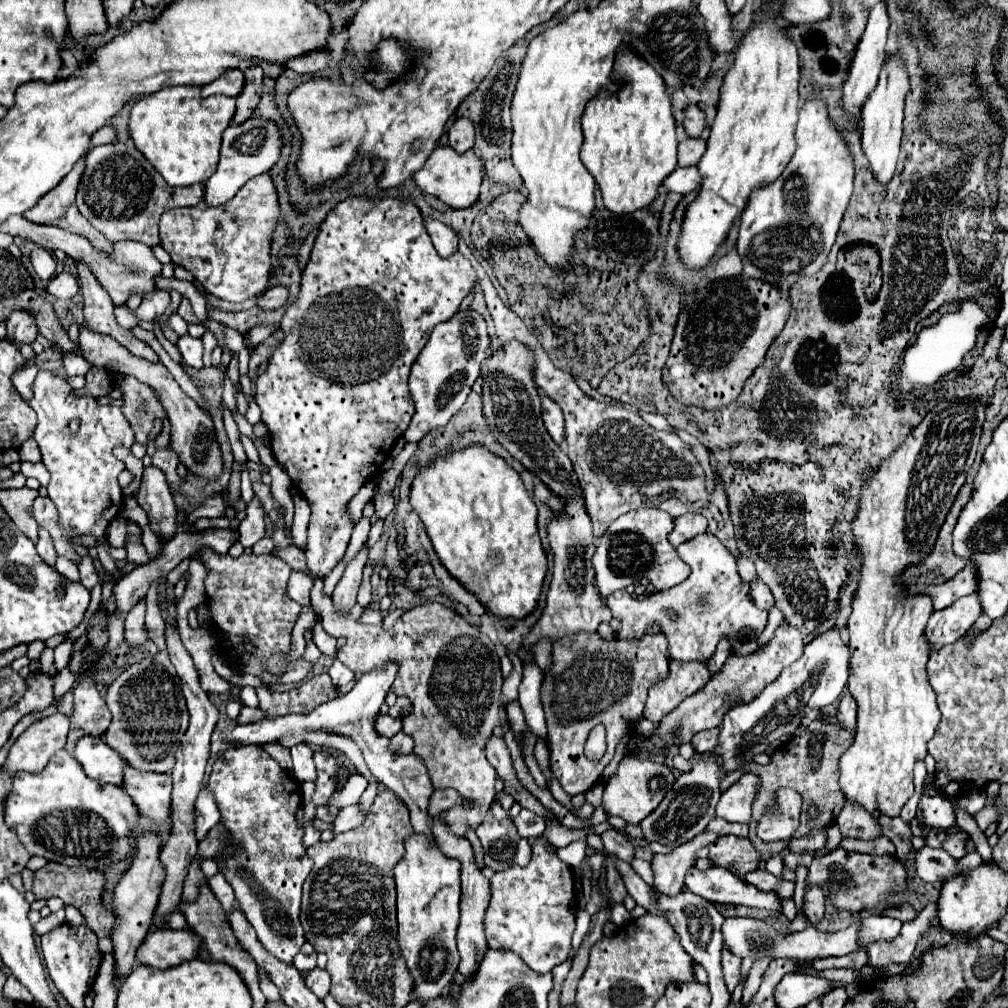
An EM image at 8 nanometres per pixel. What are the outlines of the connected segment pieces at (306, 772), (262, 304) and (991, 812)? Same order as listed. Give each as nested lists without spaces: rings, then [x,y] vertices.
[[[296,744],[290,752],[292,752],[296,778],[316,780],[316,766],[314,766],[314,758],[312,758],[312,748],[308,744]]]
[[[272,286],[272,288],[264,290],[258,298],[260,298],[258,304],[256,304],[258,308],[262,308],[262,310],[276,310],[276,308],[280,308],[286,302],[288,288],[286,286]]]
[[[986,806],[986,808],[982,808],[980,812],[974,814],[974,820],[978,822],[980,830],[986,830],[992,822],[998,822],[998,812],[996,812],[994,806]]]

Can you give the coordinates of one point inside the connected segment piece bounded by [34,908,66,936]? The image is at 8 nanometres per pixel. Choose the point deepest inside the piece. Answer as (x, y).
(55, 919)

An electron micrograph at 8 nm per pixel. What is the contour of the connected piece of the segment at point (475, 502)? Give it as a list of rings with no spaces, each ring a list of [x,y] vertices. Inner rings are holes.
[[[470,446],[466,448],[464,452],[450,452],[442,458],[436,458],[434,464],[430,464],[428,468],[422,468],[418,472],[418,476],[414,478],[414,484],[412,484],[412,506],[416,508],[416,512],[420,514],[424,526],[426,526],[426,532],[430,536],[430,542],[438,554],[438,560],[442,562],[442,566],[448,570],[448,574],[452,578],[456,578],[460,582],[460,586],[464,586],[468,592],[476,594],[478,602],[494,616],[498,618],[516,618],[516,620],[522,620],[526,618],[538,604],[538,598],[540,598],[540,592],[542,592],[542,584],[544,584],[544,578],[546,578],[546,572],[548,572],[548,560],[546,560],[546,552],[540,544],[540,536],[538,536],[538,528],[536,528],[536,504],[532,502],[530,494],[526,492],[520,476],[516,470],[512,470],[502,458],[490,454],[484,446]]]

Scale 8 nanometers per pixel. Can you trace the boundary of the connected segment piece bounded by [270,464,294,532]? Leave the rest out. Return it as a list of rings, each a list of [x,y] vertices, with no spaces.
[[[280,464],[272,466],[270,468],[270,476],[272,476],[272,496],[274,500],[278,502],[278,508],[282,510],[282,518],[286,522],[286,532],[290,532],[290,526],[292,526],[292,516],[294,516],[294,504],[290,500],[290,494],[288,494],[288,486],[292,484],[288,474],[282,470]]]

